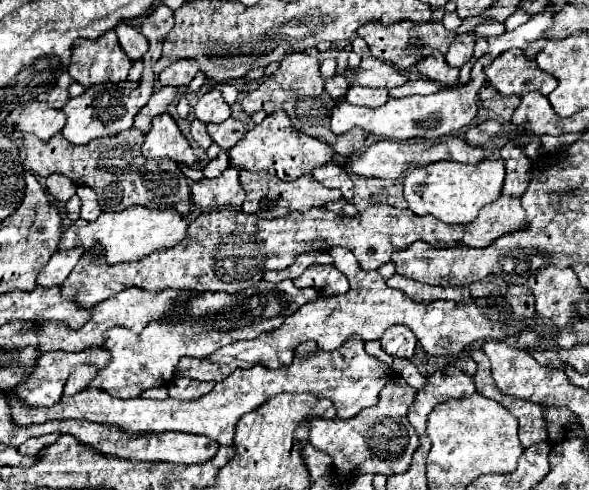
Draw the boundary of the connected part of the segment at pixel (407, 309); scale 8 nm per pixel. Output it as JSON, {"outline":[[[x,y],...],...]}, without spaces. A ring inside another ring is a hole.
{"outline":[[[344,247],[330,249],[330,255],[334,257],[334,267],[344,271],[344,275],[350,281],[350,289],[344,295],[334,295],[334,297],[320,297],[320,301],[312,301],[302,305],[294,315],[290,315],[282,327],[278,327],[274,333],[264,333],[256,339],[250,341],[236,341],[232,345],[226,345],[218,349],[212,357],[206,359],[192,359],[188,369],[176,371],[178,377],[196,377],[202,381],[222,381],[226,375],[230,375],[234,369],[248,369],[256,363],[262,363],[270,369],[286,367],[294,359],[294,347],[302,341],[316,341],[322,351],[334,351],[342,347],[352,335],[360,335],[364,341],[376,341],[382,339],[382,333],[394,325],[402,323],[408,325],[422,349],[430,355],[436,357],[448,357],[456,359],[460,353],[470,349],[476,341],[484,339],[506,339],[510,335],[520,333],[522,329],[538,325],[538,319],[512,319],[512,321],[492,321],[486,317],[476,303],[450,303],[450,301],[432,301],[432,303],[416,303],[404,293],[390,289],[382,275],[378,271],[366,273],[360,269],[354,253],[350,253]],[[210,377],[210,379],[208,379]]]}

